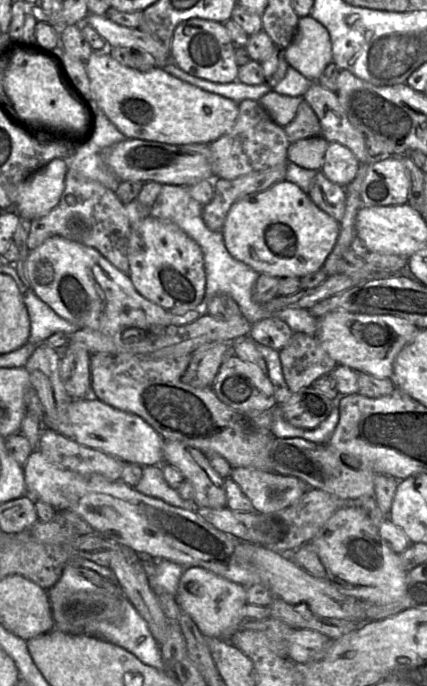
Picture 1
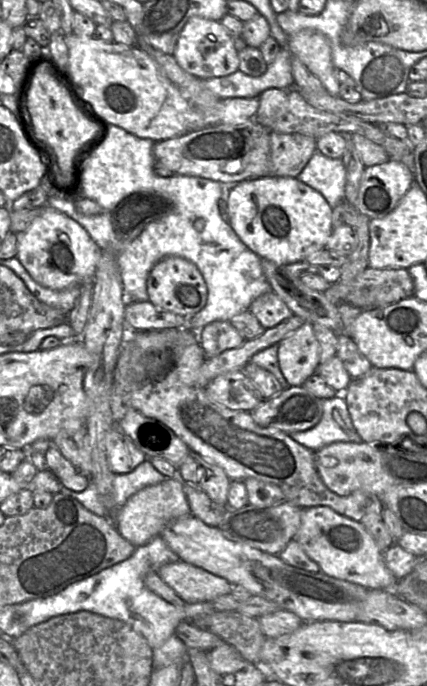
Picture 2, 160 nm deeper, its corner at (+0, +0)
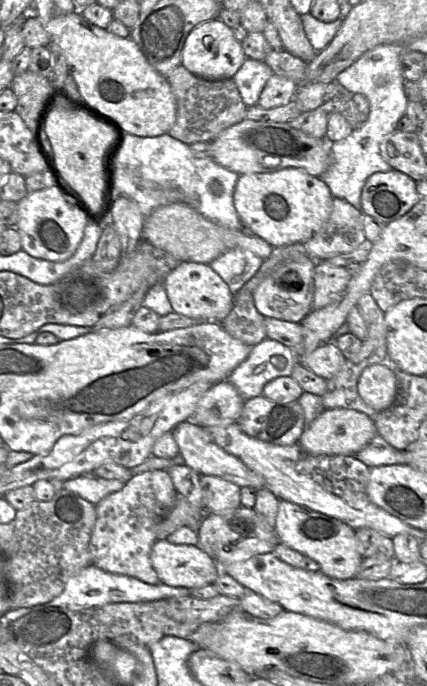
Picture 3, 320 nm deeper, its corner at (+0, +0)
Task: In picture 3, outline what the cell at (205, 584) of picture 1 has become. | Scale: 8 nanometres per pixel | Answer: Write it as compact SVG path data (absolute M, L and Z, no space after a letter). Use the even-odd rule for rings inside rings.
M158 539L150 551L150 560L160 582L188 589L215 583L221 573L216 561L199 545L176 545Z

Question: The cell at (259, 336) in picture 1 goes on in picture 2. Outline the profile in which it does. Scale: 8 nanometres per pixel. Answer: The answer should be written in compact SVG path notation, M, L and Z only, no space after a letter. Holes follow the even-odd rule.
M273 290L257 297L249 310L265 329L279 325L293 315L293 312Z

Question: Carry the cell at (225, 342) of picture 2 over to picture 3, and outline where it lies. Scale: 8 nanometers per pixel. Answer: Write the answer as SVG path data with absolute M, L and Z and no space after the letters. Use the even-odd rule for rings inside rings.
M239 290L231 312L219 323L232 337L253 347L266 339L264 321L265 317L255 307L253 293Z

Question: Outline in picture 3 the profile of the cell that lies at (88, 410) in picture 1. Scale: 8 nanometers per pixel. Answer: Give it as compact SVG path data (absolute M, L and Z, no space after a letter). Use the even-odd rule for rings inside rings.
M187 420L178 424L171 432L179 447L179 454L184 459L184 464L200 475L217 476L229 480L240 487L264 488L264 479L258 473L247 467L238 457L219 447L206 428L197 425L192 420Z

